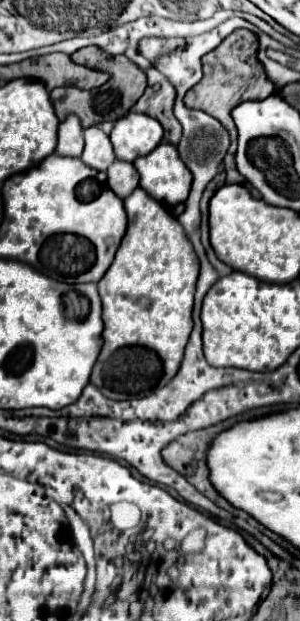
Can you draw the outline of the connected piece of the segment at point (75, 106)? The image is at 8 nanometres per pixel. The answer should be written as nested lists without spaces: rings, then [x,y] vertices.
[[[87,46],[87,48],[73,52],[71,60],[81,64],[81,66],[107,72],[111,78],[107,80],[107,84],[103,84],[95,90],[81,90],[81,88],[57,88],[57,90],[53,90],[51,102],[53,102],[55,114],[59,120],[63,120],[67,114],[75,112],[81,118],[83,128],[95,126],[95,124],[105,122],[105,120],[115,122],[121,116],[125,116],[133,108],[133,104],[141,98],[141,94],[145,92],[145,86],[147,86],[145,72],[141,68],[137,68],[133,62],[129,62],[129,58],[125,58],[125,56],[107,56],[97,46]]]

